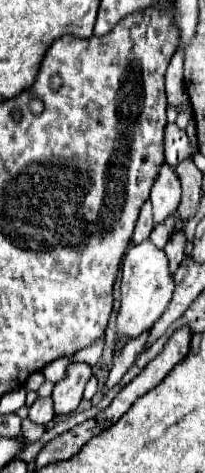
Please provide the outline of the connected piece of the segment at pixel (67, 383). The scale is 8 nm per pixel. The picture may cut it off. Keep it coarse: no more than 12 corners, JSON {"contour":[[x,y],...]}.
{"contour":[[91,365],[67,367],[55,385],[55,413],[71,413],[83,399]]}

